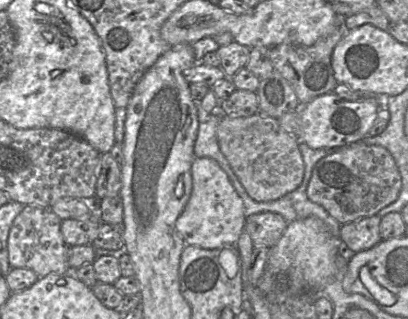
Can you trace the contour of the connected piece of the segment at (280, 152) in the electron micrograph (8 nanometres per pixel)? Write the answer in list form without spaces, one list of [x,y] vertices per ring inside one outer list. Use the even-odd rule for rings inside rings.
[[[219,112],[217,139],[221,152],[253,200],[273,201],[301,184],[304,163],[299,143],[280,127],[277,119],[260,113],[248,117],[230,117]]]

